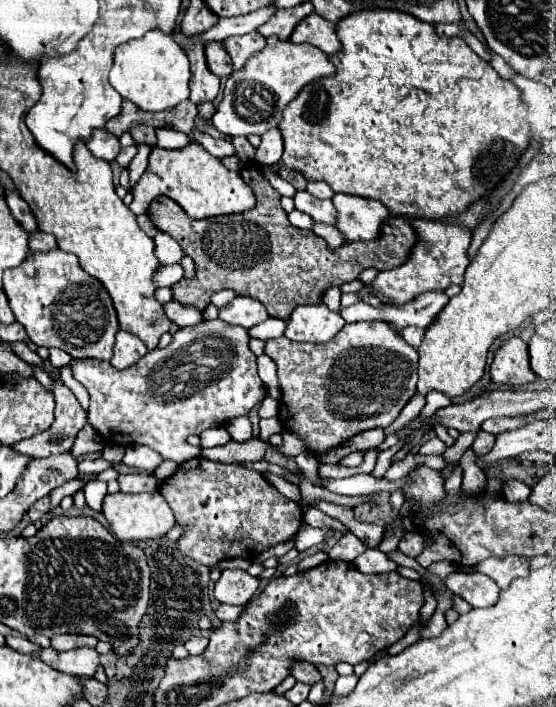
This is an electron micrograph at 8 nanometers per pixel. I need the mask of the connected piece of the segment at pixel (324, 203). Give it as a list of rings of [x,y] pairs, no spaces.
[[[296,190],[294,202],[296,202],[296,208],[298,210],[310,214],[316,222],[334,224],[336,212],[334,212],[332,200],[320,200],[316,196],[310,196],[310,192],[306,192],[306,190]]]

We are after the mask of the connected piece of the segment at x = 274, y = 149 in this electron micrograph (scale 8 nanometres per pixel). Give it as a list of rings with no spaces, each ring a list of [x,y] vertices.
[[[274,128],[262,136],[262,144],[256,150],[256,160],[260,164],[278,164],[282,152],[284,152],[284,140],[280,130]]]

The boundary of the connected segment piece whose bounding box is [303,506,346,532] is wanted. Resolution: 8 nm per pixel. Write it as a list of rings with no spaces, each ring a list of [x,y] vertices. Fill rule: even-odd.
[[[309,506],[308,510],[304,513],[304,521],[312,526],[328,526],[328,528],[334,528],[334,530],[340,530],[340,532],[346,532],[346,526],[340,524],[338,520],[334,518],[328,518],[324,512],[320,512],[315,507]]]

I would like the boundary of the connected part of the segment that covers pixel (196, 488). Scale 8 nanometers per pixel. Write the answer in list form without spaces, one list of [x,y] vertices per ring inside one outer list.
[[[198,456],[180,464],[170,478],[160,482],[158,492],[166,498],[176,516],[176,522],[182,526],[178,550],[190,560],[196,560],[204,566],[214,566],[236,556],[254,560],[264,550],[294,538],[298,528],[302,526],[302,506],[282,496],[260,472],[250,470],[242,464],[220,464]]]

